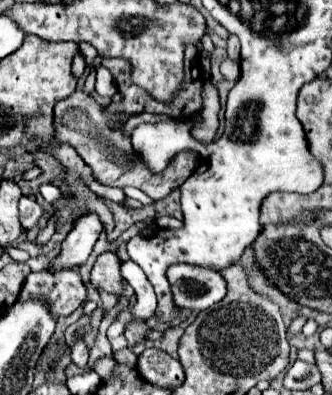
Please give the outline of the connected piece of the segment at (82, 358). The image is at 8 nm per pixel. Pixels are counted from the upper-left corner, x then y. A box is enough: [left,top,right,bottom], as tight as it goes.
[71,340,89,368]

